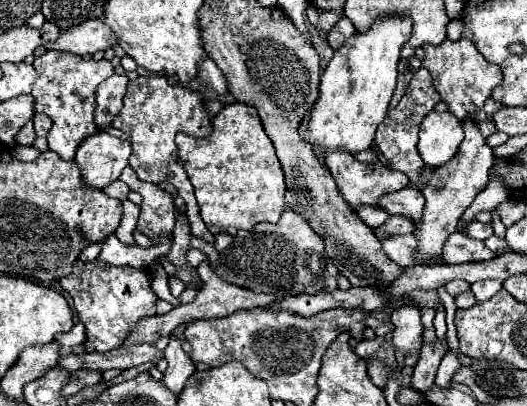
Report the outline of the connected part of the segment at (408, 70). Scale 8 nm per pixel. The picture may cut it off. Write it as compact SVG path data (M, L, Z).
M413 57L413 59L401 59L401 61L399 61L397 87L395 87L395 93L393 93L393 97L391 97L389 107L395 107L395 105L401 101L401 97L403 97L403 93L405 93L405 87L409 85L411 77L415 75L415 71L417 71L419 67L421 67L421 59L417 59L417 57Z

